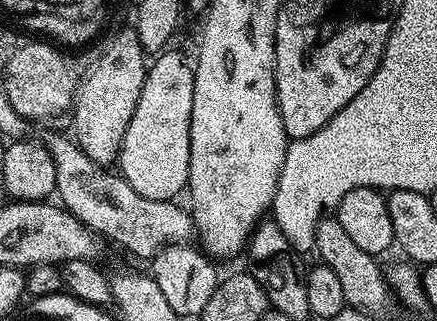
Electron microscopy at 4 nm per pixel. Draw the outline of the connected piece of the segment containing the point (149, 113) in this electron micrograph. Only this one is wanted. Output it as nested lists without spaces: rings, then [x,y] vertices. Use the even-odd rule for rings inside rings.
[[[174,48],[162,51],[147,67],[145,84],[141,88],[141,100],[137,100],[137,112],[133,112],[133,120],[129,120],[129,128],[119,149],[117,170],[136,192],[149,200],[169,202],[178,199],[180,197],[178,194],[182,191],[184,193],[187,185],[195,72],[196,67],[192,63],[190,66],[186,56]]]

